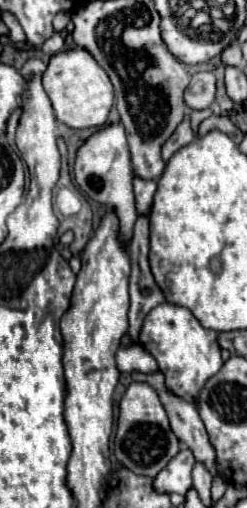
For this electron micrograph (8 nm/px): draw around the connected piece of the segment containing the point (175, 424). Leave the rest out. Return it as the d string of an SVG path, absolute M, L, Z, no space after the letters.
M160 372L148 376L148 374L136 374L134 380L142 380L148 382L156 388L162 406L168 412L170 424L172 424L172 432L176 432L176 436L180 438L180 442L184 442L196 456L196 460L200 464L206 466L206 470L212 476L220 474L220 466L218 466L218 458L216 458L216 450L210 444L208 432L204 428L204 422L200 420L198 410L188 404L186 400L176 400L176 396L168 394L164 388L164 378Z

